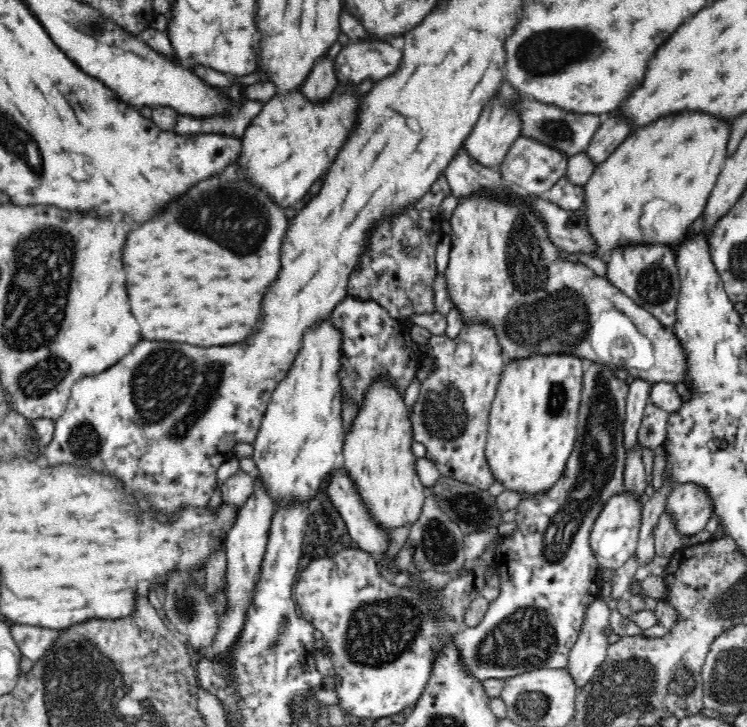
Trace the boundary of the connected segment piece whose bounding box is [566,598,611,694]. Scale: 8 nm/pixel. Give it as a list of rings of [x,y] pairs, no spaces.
[[[603,598],[594,600],[590,606],[586,608],[586,615],[582,626],[581,634],[574,646],[570,649],[569,659],[567,662],[567,670],[573,678],[574,685],[578,694],[589,685],[590,680],[594,676],[594,672],[598,670],[599,666],[606,660],[608,650],[608,636],[606,636],[606,628],[610,628],[611,610]]]

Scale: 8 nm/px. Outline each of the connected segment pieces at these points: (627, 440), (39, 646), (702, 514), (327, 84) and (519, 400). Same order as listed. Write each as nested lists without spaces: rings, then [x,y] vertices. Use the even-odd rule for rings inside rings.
[[[636,378],[629,384],[625,421],[623,426],[623,443],[625,450],[630,452],[637,442],[637,432],[641,425],[646,404],[650,401],[651,382]]]
[[[10,626],[10,632],[14,642],[17,643],[21,654],[30,660],[37,661],[46,656],[47,650],[52,646],[52,643],[60,631],[46,628],[32,628],[32,626]]]
[[[686,482],[676,485],[668,493],[668,504],[665,510],[676,520],[675,527],[678,534],[690,537],[702,532],[706,523],[714,514],[713,504],[708,491],[699,484]]]
[[[327,53],[318,62],[314,62],[312,68],[312,73],[302,84],[300,91],[310,102],[322,103],[333,94],[332,92],[338,86],[335,63]]]
[[[562,354],[532,355],[530,358],[516,358],[512,361],[507,361],[497,386],[495,399],[491,402],[489,431],[485,446],[485,455],[488,466],[490,466],[490,470],[492,471],[496,482],[500,482],[505,490],[523,492],[526,497],[535,496],[536,494],[542,494],[542,492],[550,490],[550,488],[558,482],[558,478],[562,476],[562,472],[564,472],[564,468],[566,468],[566,462],[568,462],[568,457],[574,448],[574,442],[576,442],[578,414],[584,376],[584,373],[582,372],[582,361],[583,359],[580,357]]]

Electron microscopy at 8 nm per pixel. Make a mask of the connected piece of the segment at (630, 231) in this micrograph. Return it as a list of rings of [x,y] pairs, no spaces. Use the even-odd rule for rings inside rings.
[[[694,112],[694,114],[676,114],[676,116],[666,116],[666,118],[660,118],[656,120],[654,124],[634,132],[630,138],[626,138],[624,142],[621,142],[619,146],[600,164],[595,166],[592,176],[588,179],[588,182],[584,186],[584,203],[586,208],[583,208],[584,215],[586,215],[587,227],[590,236],[593,238],[595,244],[595,256],[602,260],[607,259],[612,250],[616,250],[618,246],[626,246],[626,244],[668,244],[676,245],[686,234],[687,229],[692,225],[698,217],[703,215],[708,197],[714,188],[718,175],[721,173],[726,159],[729,158],[727,152],[727,144],[731,138],[731,122],[729,120],[718,119],[714,115],[704,114],[704,112]],[[650,202],[666,202],[668,204],[668,210],[658,214],[654,212],[654,206],[650,208],[648,204]]]

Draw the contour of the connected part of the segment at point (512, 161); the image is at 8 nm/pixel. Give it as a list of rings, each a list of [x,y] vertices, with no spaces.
[[[520,136],[501,162],[498,171],[501,178],[513,192],[533,197],[545,197],[546,192],[564,177],[567,171],[568,156],[562,151],[548,147],[534,139]]]

